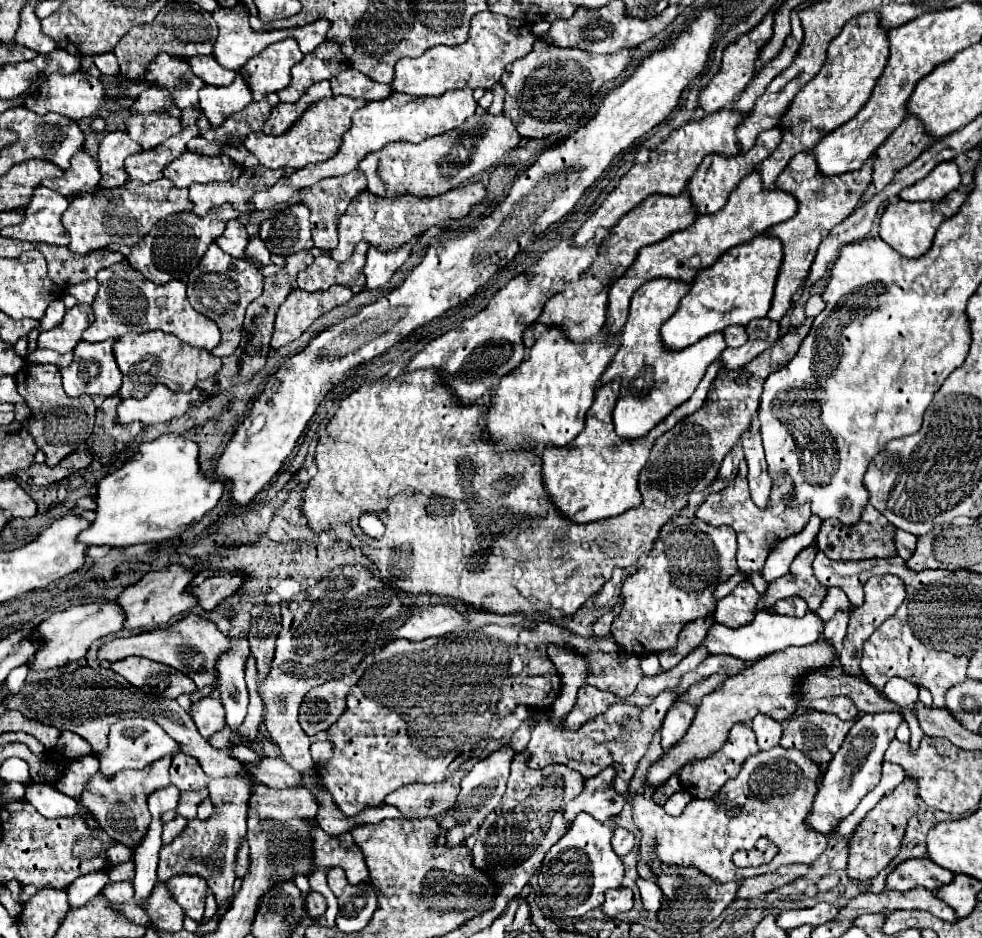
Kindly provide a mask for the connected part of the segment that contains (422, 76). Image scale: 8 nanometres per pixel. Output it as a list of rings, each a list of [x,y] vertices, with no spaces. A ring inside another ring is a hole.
[[[488,10],[478,12],[470,22],[470,36],[460,46],[432,46],[418,58],[402,58],[394,68],[390,82],[394,92],[414,96],[442,96],[446,90],[456,88],[490,88],[504,74],[506,64],[524,58],[526,34],[524,22],[506,18],[502,14],[490,14]]]

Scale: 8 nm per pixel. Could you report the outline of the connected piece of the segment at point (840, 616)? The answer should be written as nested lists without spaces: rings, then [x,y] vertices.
[[[838,612],[838,614],[834,614],[834,618],[832,618],[830,622],[826,622],[826,626],[824,626],[822,640],[830,642],[830,646],[832,646],[834,650],[838,650],[840,644],[842,644],[842,638],[844,638],[844,634],[846,634],[848,616],[850,616],[848,612]]]

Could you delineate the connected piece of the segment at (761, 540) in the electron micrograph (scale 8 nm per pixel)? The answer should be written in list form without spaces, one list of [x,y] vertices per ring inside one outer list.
[[[742,460],[740,462],[740,470],[738,470],[738,476],[734,478],[734,482],[730,480],[730,484],[722,490],[722,492],[712,492],[704,504],[698,508],[696,516],[700,520],[704,520],[706,524],[710,526],[730,526],[734,528],[736,536],[738,536],[738,568],[740,572],[760,572],[764,562],[766,562],[766,556],[768,556],[768,546],[776,540],[776,538],[786,538],[790,534],[798,534],[806,522],[810,520],[810,506],[804,504],[800,508],[790,508],[786,506],[784,502],[784,496],[790,492],[792,488],[792,482],[788,476],[784,478],[778,478],[774,480],[774,486],[772,486],[772,496],[770,496],[770,506],[768,508],[758,508],[752,498],[750,498],[750,492],[748,492],[748,470],[746,470],[746,462]]]

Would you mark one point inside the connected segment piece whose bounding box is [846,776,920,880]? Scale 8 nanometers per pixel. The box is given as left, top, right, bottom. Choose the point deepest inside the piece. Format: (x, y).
(876, 841)

